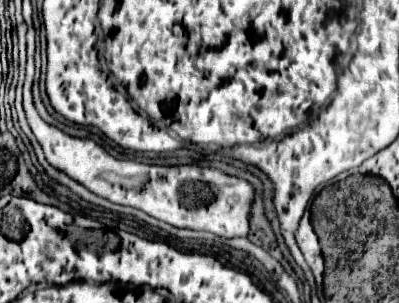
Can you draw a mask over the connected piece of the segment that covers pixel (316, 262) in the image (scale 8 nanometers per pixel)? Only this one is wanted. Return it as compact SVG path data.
M306 210L302 220L300 220L300 226L298 226L298 232L296 232L296 240L298 240L298 246L308 262L308 266L312 268L314 276L316 276L316 282L322 284L322 274L324 274L324 258L322 258L322 252L320 252L320 246L318 246L318 238L312 230L312 224L310 224L310 212Z

